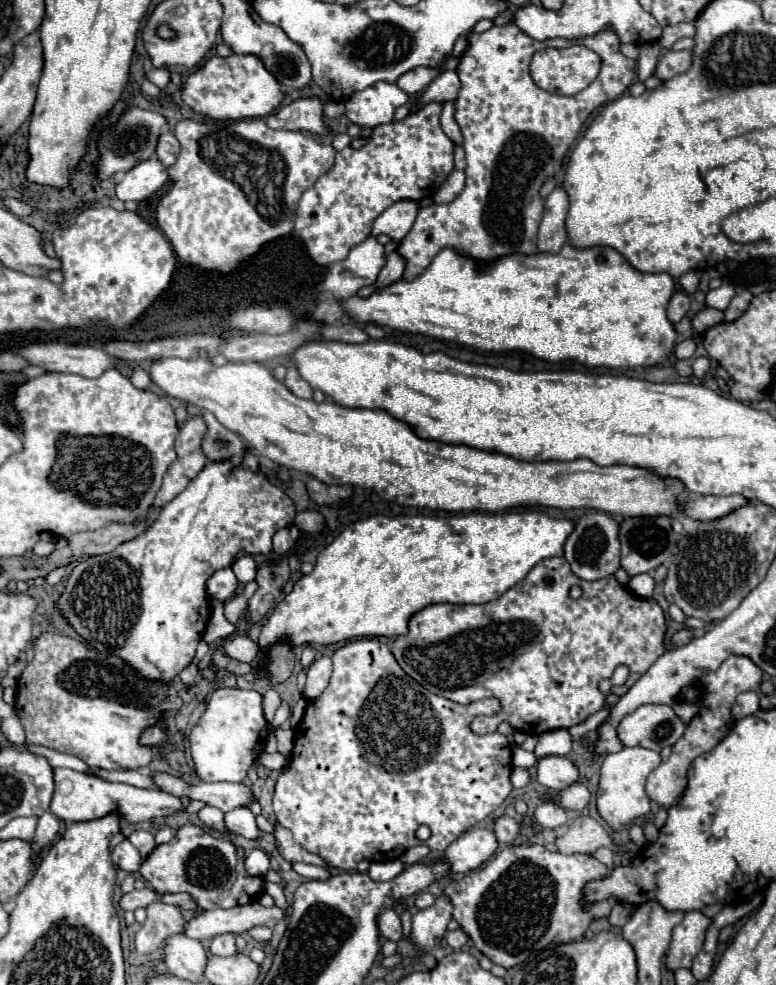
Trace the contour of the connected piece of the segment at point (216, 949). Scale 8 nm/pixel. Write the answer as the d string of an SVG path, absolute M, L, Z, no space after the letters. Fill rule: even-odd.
M225 933L225 935L213 937L209 951L213 955L219 955L219 957L231 957L231 955L235 955L237 953L237 949L235 949L235 935Z

